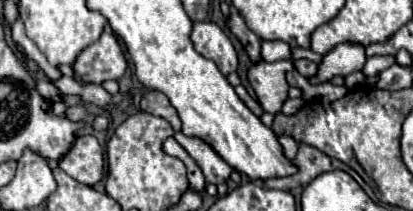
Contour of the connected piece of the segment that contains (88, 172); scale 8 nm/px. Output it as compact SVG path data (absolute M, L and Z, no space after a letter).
M80 135L74 139L70 153L58 161L60 169L64 169L72 179L84 185L96 185L104 175L104 155L102 147L92 135Z

